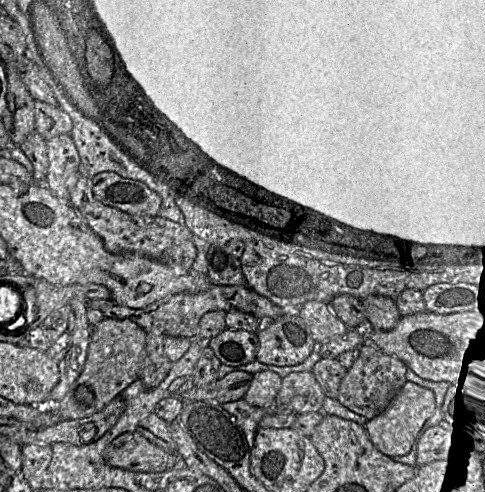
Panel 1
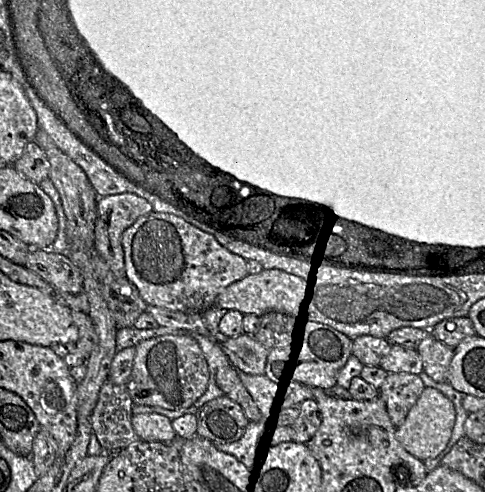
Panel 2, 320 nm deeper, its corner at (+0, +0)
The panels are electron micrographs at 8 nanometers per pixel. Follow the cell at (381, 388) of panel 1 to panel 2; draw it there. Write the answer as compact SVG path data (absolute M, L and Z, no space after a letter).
M390 372L379 388L392 423L400 426L425 388L419 374Z

